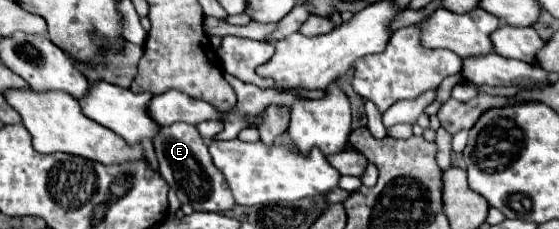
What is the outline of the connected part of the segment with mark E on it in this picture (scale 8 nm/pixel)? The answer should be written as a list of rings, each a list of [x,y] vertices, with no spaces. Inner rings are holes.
[[[173,123],[163,127],[153,139],[153,145],[159,159],[159,173],[175,189],[181,203],[189,203],[195,211],[215,213],[235,207],[235,199],[227,187],[227,181],[223,179],[223,173],[213,165],[207,143],[193,125]]]

